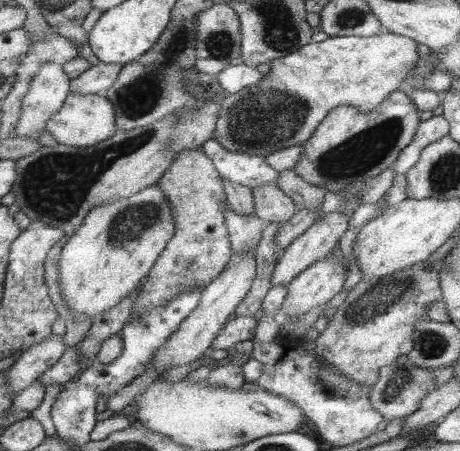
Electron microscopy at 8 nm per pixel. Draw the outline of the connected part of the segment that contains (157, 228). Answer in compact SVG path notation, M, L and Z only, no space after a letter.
M158 184L150 186L129 196L117 198L108 204L101 204L90 210L81 228L66 240L58 259L58 282L64 304L72 313L92 319L94 316L110 310L124 300L133 290L139 288L157 264L158 257L174 236L173 207L167 201Z

